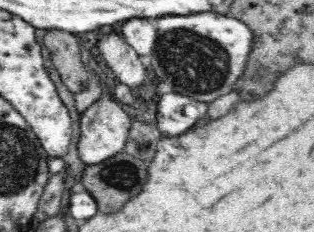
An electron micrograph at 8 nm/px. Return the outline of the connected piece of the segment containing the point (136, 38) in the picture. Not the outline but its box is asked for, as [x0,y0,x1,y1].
[120,18,158,59]

